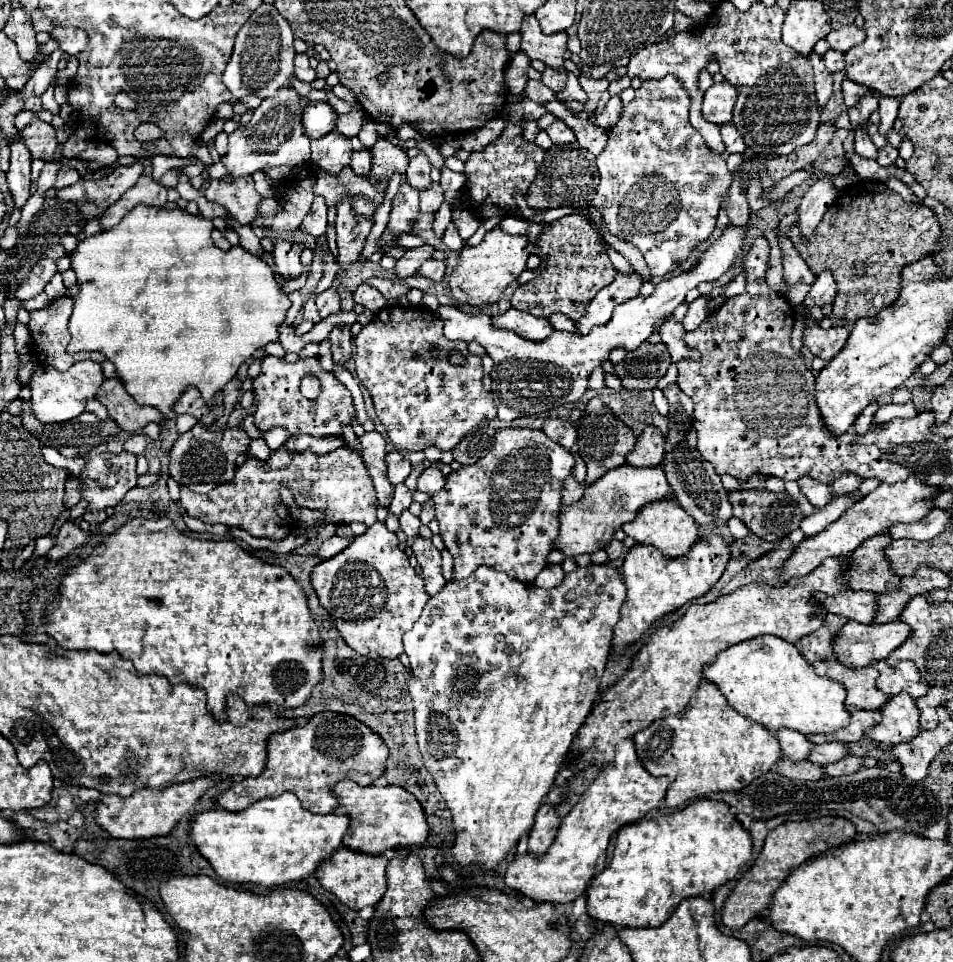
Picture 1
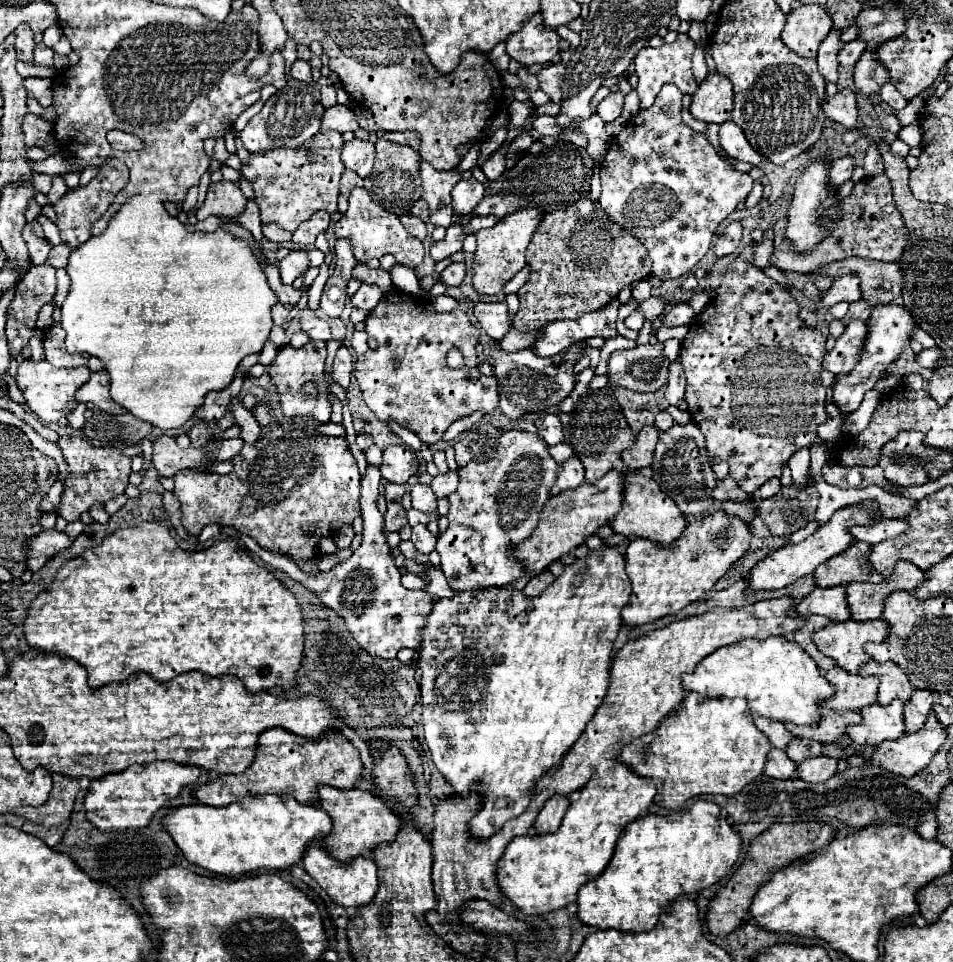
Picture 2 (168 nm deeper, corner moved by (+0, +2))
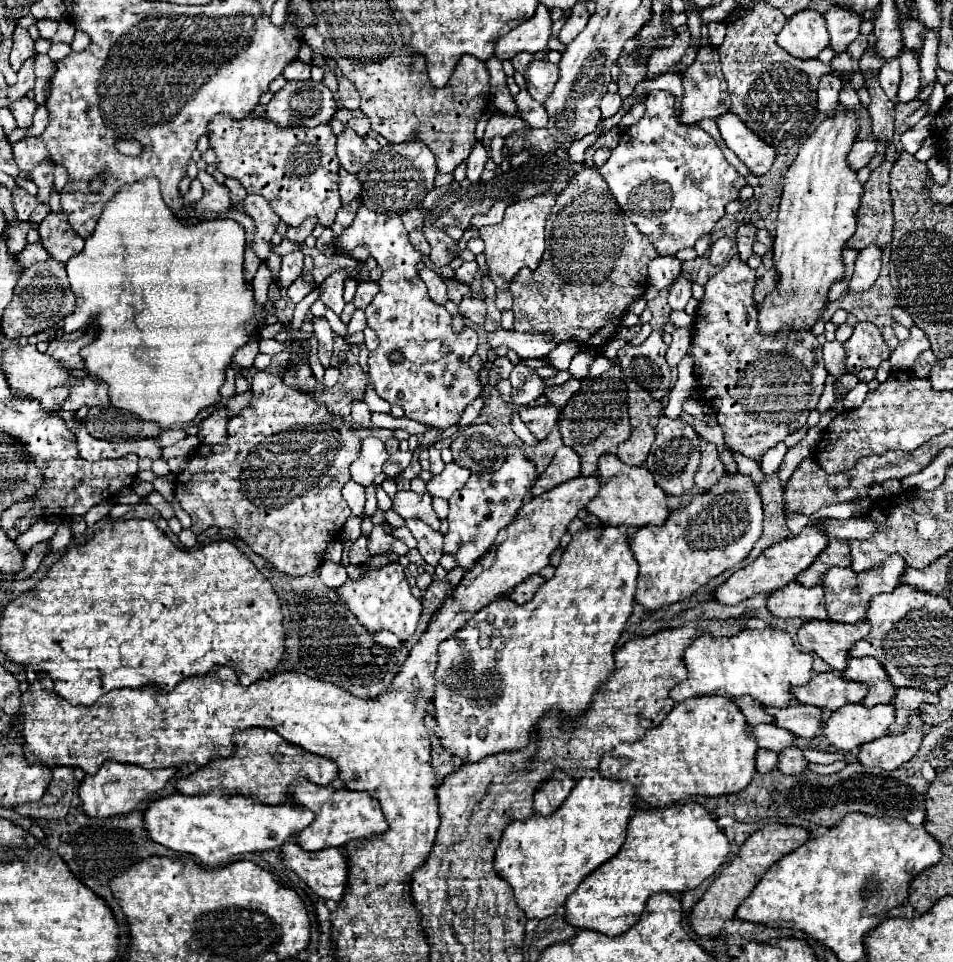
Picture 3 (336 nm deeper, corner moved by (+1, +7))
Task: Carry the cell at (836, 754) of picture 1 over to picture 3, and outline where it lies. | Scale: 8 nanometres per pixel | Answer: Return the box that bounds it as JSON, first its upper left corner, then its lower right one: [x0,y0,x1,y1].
[749,725,797,751]

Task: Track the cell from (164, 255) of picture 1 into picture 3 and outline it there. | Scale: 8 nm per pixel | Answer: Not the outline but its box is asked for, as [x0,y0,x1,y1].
[63,179,267,429]

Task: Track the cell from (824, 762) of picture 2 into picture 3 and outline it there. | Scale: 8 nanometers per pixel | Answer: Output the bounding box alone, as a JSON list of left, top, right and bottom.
[779,747,809,775]

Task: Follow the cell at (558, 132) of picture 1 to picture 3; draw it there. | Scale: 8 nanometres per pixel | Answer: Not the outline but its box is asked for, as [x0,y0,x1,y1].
[515,89,549,127]

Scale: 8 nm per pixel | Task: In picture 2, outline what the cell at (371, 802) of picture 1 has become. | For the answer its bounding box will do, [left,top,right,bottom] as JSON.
[318,786,402,860]

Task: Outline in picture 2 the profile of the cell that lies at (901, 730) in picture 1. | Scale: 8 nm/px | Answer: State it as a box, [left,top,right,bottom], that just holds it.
[846,700,904,746]

